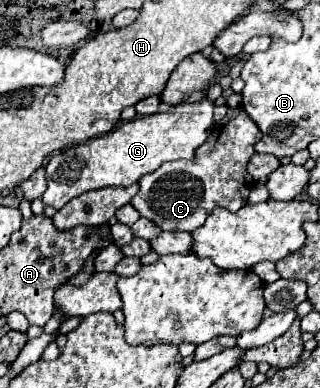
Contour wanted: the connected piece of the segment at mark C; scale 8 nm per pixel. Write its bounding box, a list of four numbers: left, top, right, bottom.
[132,107,262,231]

